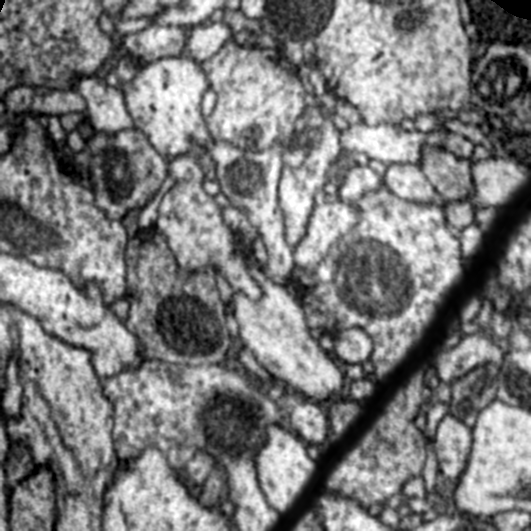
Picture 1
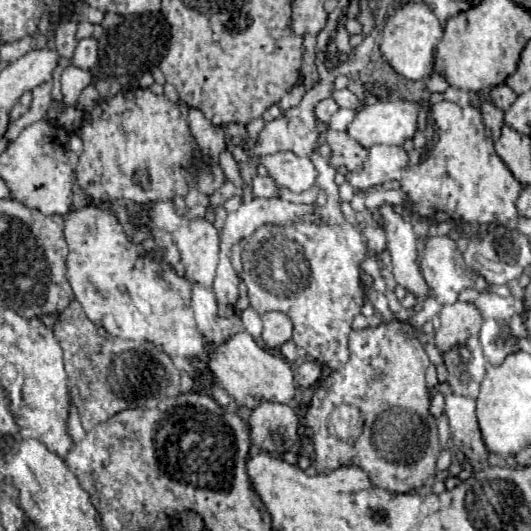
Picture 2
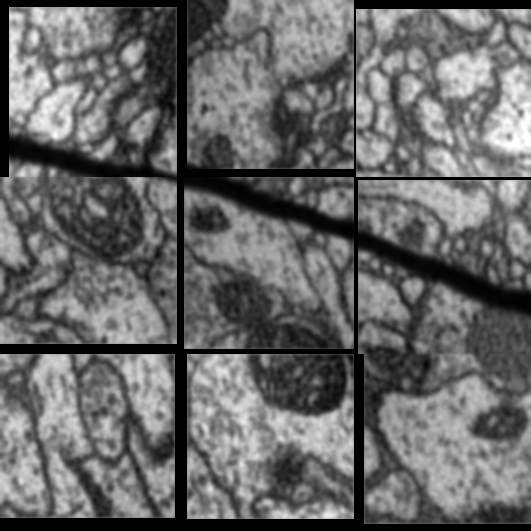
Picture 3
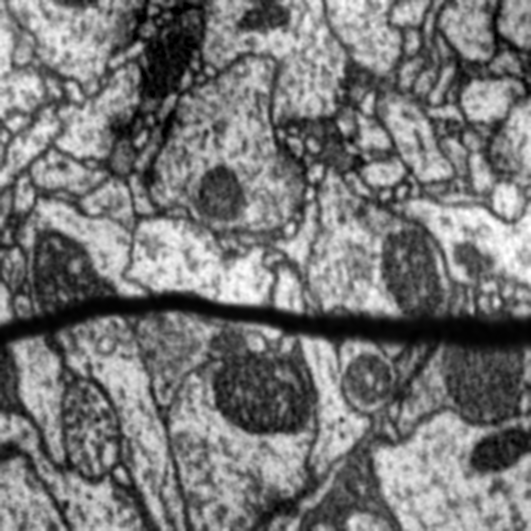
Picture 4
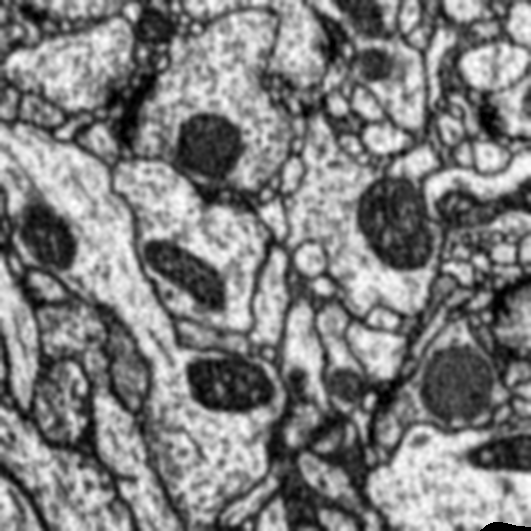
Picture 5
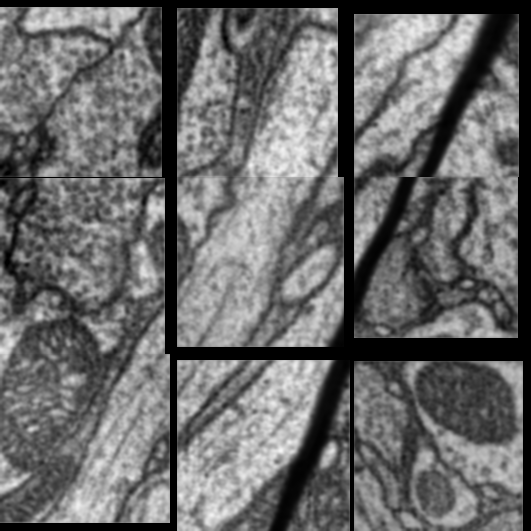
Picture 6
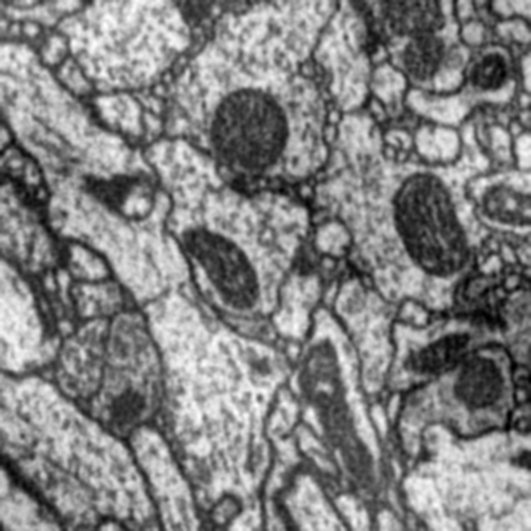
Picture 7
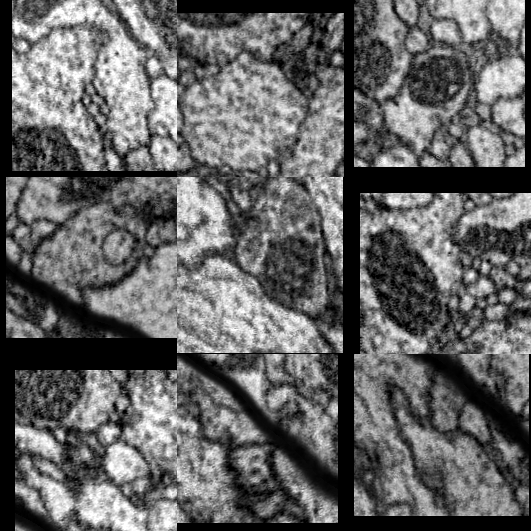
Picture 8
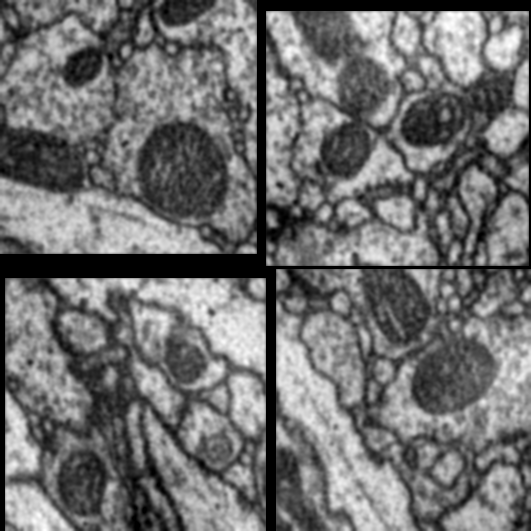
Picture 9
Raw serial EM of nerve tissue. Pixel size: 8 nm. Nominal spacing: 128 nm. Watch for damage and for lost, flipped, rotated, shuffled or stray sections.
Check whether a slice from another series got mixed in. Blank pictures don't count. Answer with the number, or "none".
6

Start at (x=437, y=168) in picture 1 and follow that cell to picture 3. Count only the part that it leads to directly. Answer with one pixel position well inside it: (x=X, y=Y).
(x=432, y=119)

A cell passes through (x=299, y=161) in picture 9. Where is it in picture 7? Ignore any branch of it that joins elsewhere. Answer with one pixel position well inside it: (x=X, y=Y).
(x=389, y=85)

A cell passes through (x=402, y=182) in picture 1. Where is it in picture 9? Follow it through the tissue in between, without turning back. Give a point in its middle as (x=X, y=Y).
(x=399, y=210)

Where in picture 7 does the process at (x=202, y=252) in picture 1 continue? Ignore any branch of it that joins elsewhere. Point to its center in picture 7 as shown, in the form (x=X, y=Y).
(x=219, y=226)

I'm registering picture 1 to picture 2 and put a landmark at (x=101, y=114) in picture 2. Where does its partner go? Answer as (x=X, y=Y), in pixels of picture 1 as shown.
(x=243, y=66)

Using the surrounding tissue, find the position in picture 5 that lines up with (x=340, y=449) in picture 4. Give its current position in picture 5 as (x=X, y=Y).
(x=309, y=444)

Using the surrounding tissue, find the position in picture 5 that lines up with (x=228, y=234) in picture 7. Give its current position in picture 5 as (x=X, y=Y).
(x=199, y=253)

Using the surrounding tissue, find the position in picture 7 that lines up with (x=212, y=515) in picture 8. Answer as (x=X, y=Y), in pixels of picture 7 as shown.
(x=67, y=304)

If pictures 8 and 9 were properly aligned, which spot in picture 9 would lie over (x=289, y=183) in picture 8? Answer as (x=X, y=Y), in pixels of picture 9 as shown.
(x=81, y=398)

